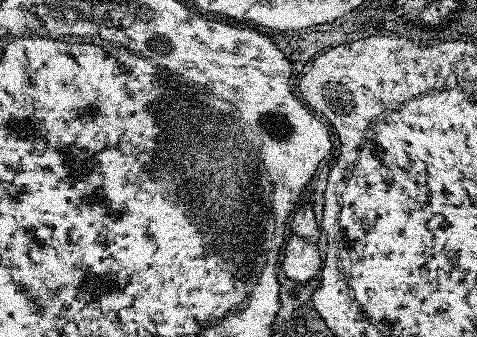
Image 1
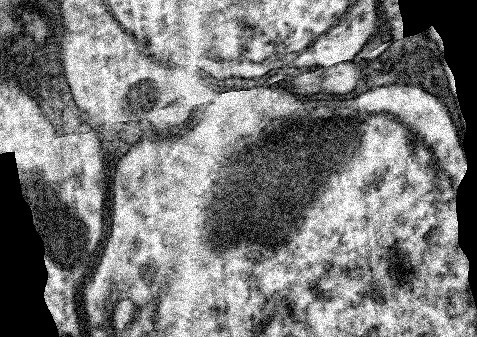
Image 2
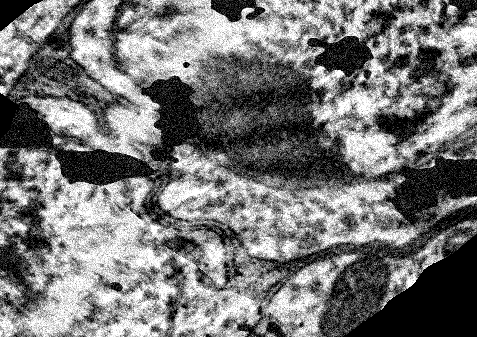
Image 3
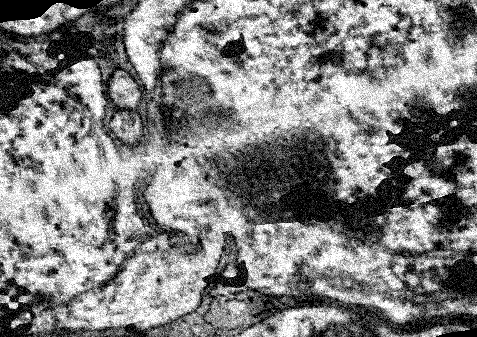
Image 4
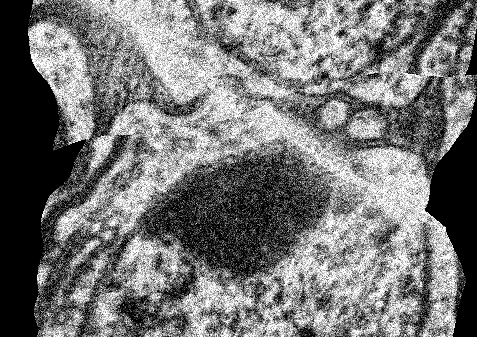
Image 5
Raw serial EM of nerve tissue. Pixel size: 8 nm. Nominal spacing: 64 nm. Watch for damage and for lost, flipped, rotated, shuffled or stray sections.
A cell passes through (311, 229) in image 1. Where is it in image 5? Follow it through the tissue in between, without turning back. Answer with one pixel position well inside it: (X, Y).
(334, 113)

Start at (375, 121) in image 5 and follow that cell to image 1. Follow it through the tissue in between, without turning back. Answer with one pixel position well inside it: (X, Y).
(301, 262)

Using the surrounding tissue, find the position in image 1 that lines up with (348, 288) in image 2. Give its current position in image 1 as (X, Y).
(87, 230)

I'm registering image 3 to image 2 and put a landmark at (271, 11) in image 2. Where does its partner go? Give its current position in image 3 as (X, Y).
(84, 217)

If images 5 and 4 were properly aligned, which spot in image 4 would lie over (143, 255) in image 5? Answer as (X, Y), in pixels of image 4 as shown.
(403, 234)

